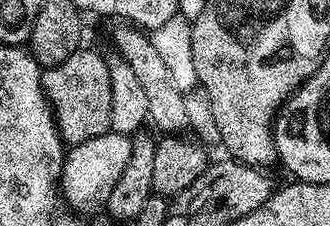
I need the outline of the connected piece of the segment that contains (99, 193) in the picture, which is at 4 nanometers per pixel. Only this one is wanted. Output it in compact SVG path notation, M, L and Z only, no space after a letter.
M107 132L87 143L72 146L65 154L65 167L61 172L60 192L74 210L101 209L111 199L111 190L119 183L119 175L132 157L133 137L127 133Z

